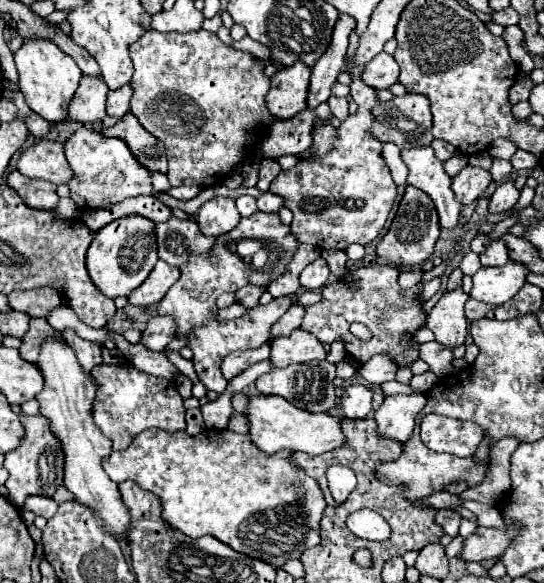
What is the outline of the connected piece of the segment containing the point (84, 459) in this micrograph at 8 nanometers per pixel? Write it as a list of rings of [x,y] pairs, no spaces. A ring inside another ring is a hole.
[[[49,336],[41,344],[41,354],[37,358],[37,368],[45,376],[43,390],[35,396],[39,400],[39,412],[51,422],[51,432],[61,442],[65,452],[65,476],[63,486],[73,494],[73,498],[91,508],[103,530],[115,540],[123,540],[129,534],[129,508],[121,500],[117,484],[105,474],[103,460],[111,456],[111,440],[101,436],[99,426],[93,422],[93,402],[97,382],[85,374],[83,366],[69,344],[59,336]]]

